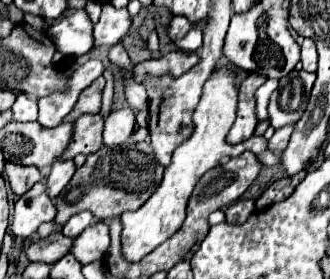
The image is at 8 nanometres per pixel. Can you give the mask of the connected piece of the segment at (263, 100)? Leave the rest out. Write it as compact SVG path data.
M267 80L267 82L255 92L255 114L257 114L257 120L259 120L259 122L269 120L269 112L267 112L269 96L271 96L271 80Z

